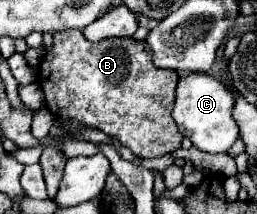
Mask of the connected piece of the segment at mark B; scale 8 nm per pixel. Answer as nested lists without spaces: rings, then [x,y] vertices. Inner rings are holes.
[[[64,30],[54,34],[54,48],[46,52],[38,66],[38,86],[44,92],[46,106],[60,120],[74,120],[82,126],[96,128],[110,138],[118,138],[136,158],[160,158],[180,148],[182,134],[172,118],[172,98],[176,96],[178,74],[152,66],[148,46],[134,38],[106,38],[104,42],[88,42],[80,30]]]

